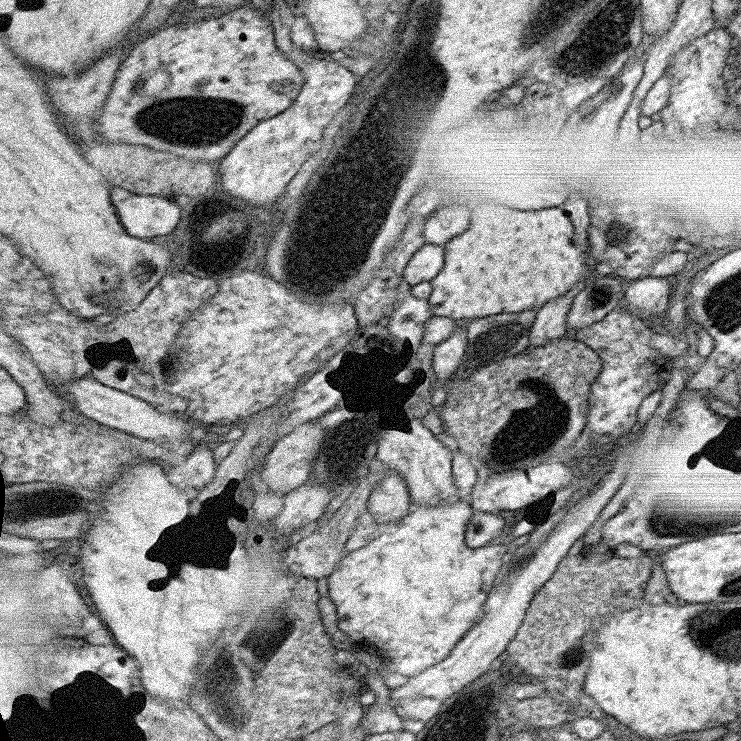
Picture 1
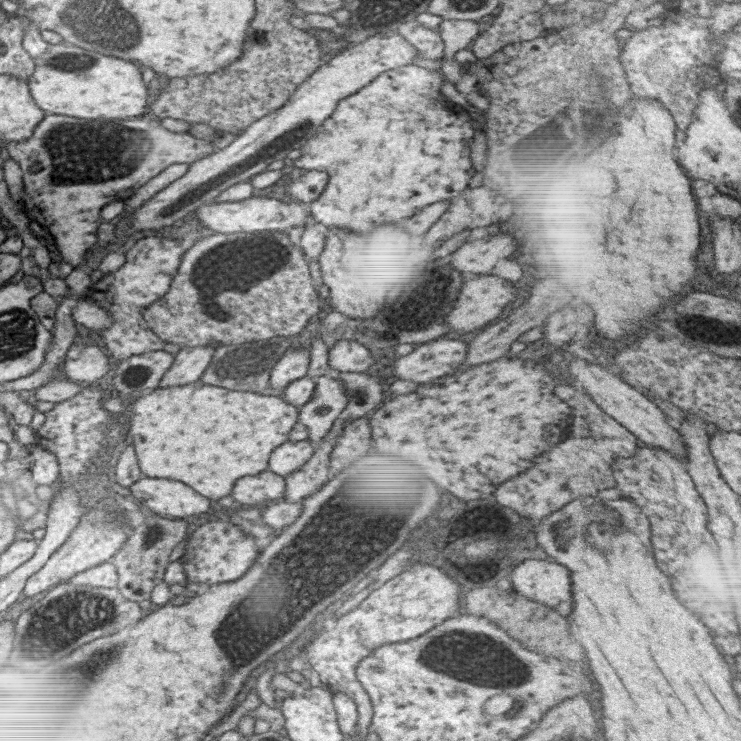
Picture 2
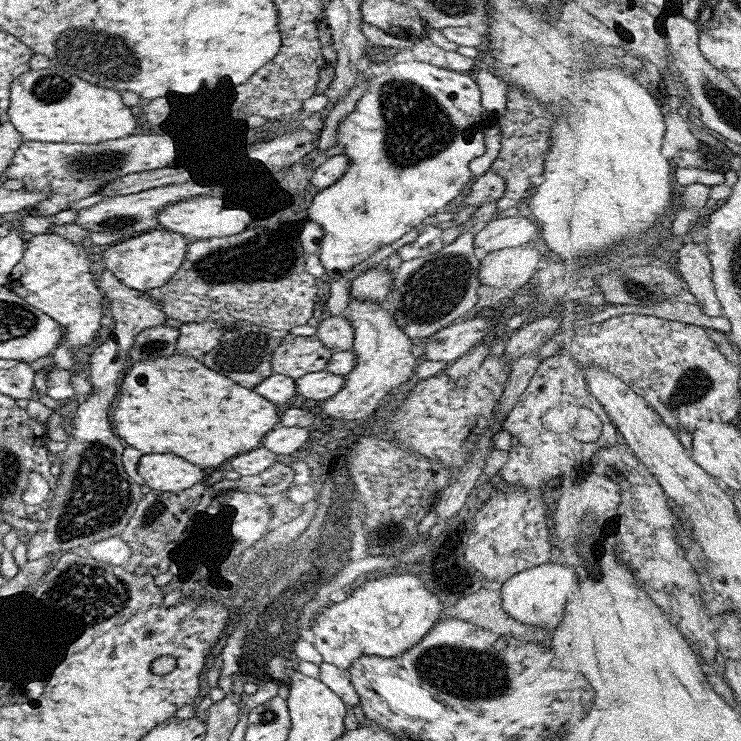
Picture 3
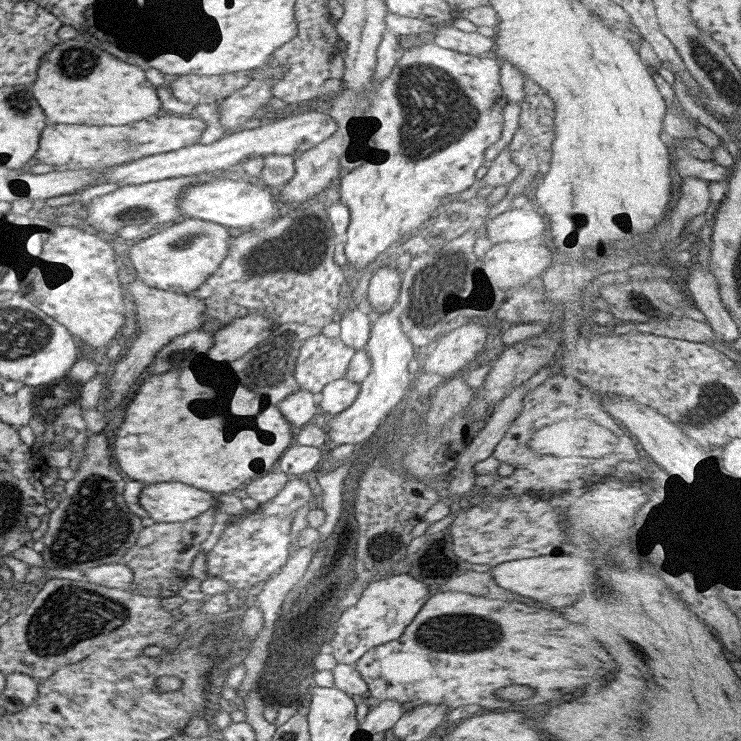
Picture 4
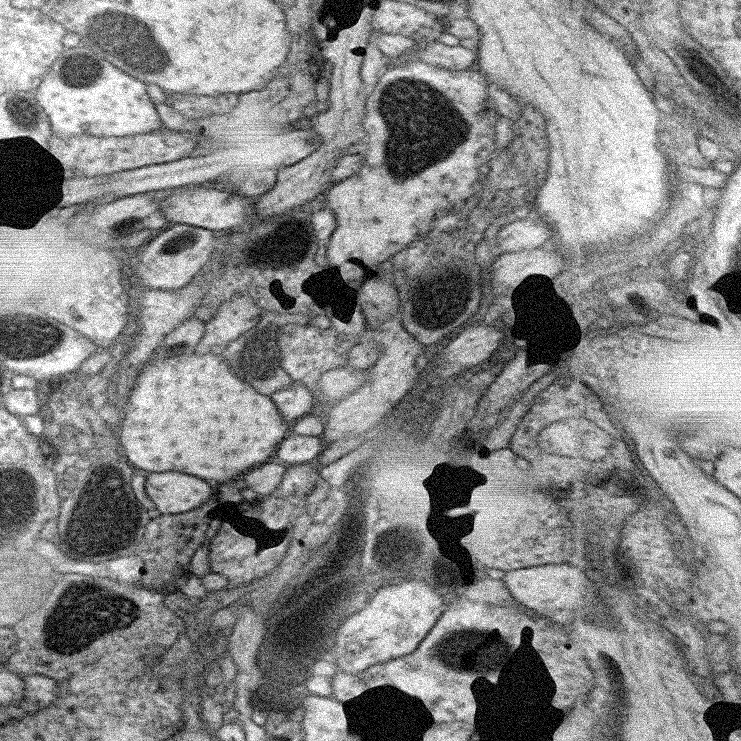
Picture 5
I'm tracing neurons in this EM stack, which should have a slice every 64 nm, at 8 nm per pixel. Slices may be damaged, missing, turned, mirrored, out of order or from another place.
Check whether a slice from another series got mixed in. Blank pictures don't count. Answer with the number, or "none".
none

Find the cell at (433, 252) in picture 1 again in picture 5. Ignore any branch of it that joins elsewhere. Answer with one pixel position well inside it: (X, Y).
(296, 449)

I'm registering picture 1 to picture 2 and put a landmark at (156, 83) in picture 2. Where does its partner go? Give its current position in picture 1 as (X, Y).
(656, 587)

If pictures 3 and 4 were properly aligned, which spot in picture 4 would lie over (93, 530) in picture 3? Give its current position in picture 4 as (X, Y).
(86, 558)

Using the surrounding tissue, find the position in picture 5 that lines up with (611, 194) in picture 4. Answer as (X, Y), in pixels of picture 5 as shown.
(611, 202)

